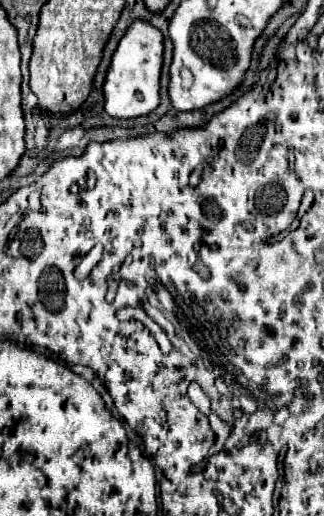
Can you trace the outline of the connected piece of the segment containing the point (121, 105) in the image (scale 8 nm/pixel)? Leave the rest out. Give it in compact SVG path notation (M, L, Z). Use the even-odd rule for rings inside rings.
M135 20L119 40L109 64L103 96L105 112L115 118L135 118L153 112L159 106L159 74L163 64L163 36L147 20Z

